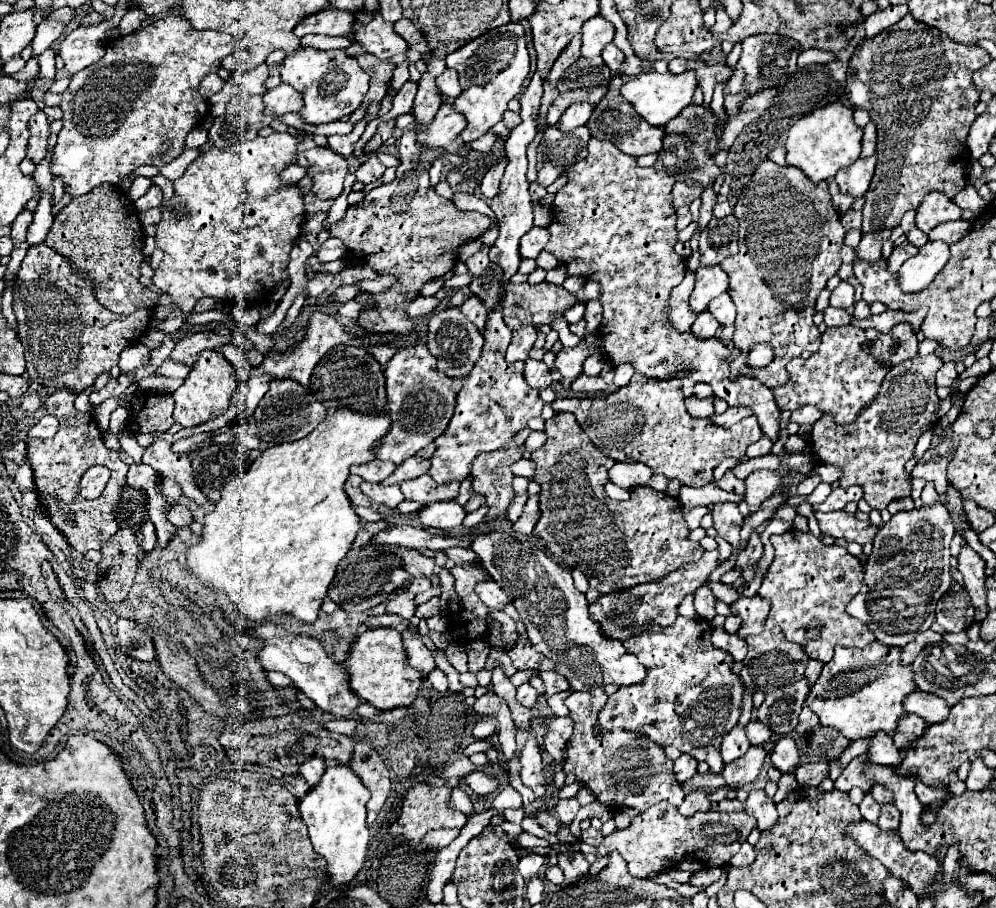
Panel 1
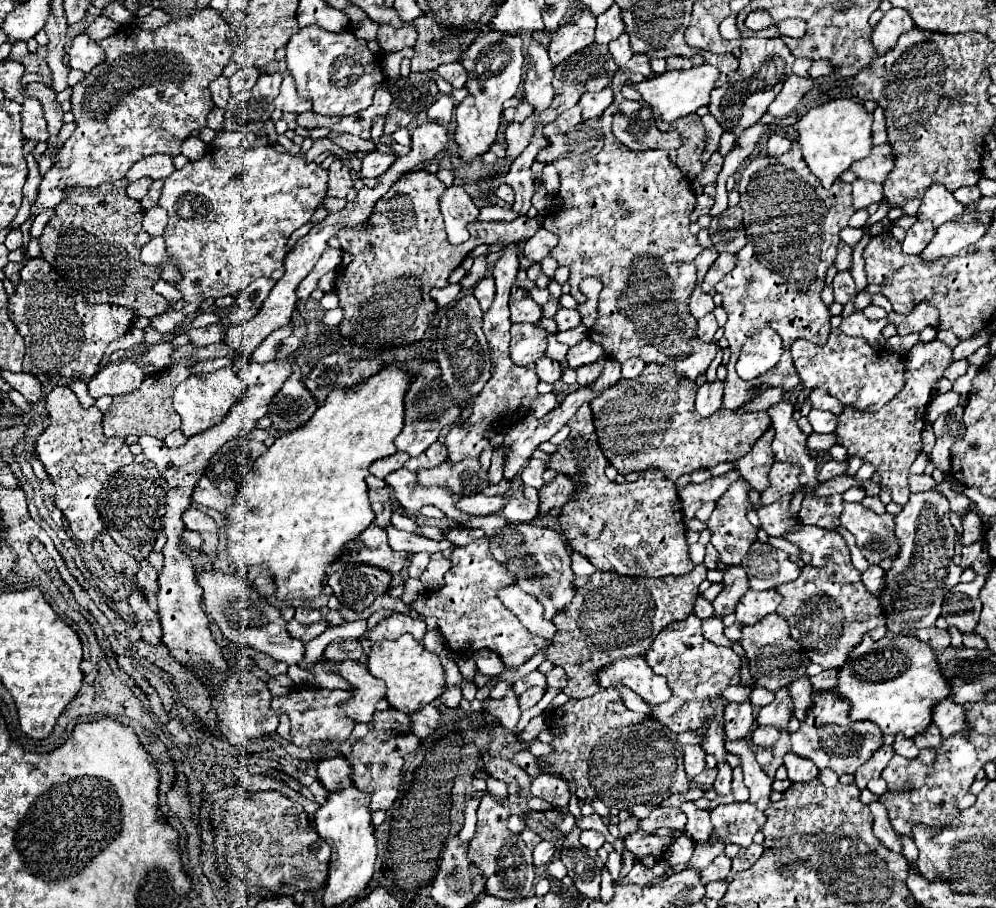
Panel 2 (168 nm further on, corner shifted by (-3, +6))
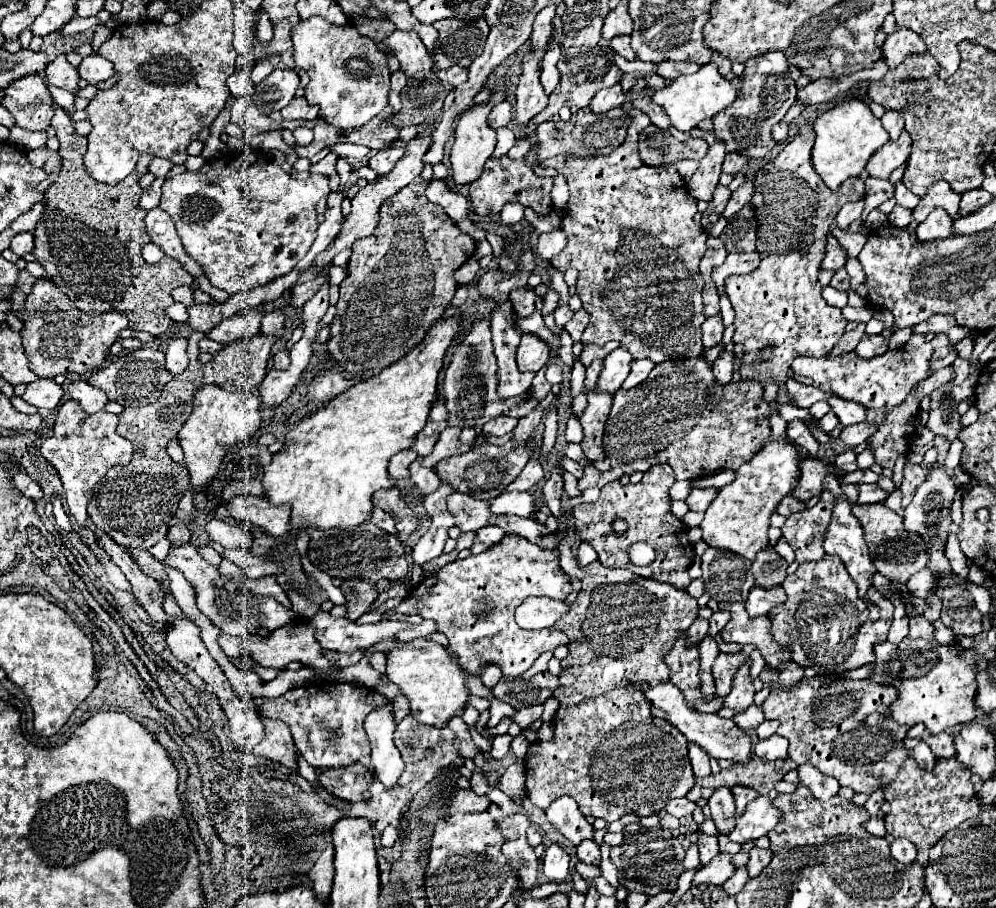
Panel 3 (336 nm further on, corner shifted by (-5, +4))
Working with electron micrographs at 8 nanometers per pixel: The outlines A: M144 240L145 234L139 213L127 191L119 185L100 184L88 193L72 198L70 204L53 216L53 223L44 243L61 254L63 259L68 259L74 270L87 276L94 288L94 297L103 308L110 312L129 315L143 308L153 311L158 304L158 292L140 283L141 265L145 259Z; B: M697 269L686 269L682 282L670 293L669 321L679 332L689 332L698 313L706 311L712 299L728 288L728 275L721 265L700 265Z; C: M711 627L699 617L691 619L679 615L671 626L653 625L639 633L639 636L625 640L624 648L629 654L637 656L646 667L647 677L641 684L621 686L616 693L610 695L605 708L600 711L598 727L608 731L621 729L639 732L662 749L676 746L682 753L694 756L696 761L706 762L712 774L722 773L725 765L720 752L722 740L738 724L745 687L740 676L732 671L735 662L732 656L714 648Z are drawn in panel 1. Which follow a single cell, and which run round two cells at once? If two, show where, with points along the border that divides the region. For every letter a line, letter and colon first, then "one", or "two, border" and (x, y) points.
A: one
B: two, border (695, 271), (694, 287), (689, 295), (688, 302), (697, 313)
C: one

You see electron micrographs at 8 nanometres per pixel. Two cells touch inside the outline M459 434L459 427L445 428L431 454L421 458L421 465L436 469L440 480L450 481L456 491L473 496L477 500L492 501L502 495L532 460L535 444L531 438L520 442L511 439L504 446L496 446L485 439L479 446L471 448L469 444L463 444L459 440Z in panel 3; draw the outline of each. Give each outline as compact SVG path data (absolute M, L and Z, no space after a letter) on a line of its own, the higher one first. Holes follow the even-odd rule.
M459 427L445 428L442 434L439 435L439 440L431 454L421 458L421 465L426 466L426 468L436 469L437 463L441 460L469 452L471 446L463 444L459 440L459 434L461 434L461 428Z
M531 438L520 442L511 439L504 446L496 446L485 439L479 446L473 446L469 452L441 460L437 463L436 473L440 480L450 481L456 491L477 500L492 501L518 479L523 468L532 460L533 448L535 444Z

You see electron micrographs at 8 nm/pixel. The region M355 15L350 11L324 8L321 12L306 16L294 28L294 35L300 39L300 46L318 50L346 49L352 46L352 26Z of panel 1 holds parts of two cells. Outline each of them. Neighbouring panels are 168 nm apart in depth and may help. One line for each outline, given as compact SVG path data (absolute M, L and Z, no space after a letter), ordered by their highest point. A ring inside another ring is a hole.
M327 7L321 12L302 18L294 28L294 35L300 40L309 34L349 37L352 36L354 21L355 15L352 12Z
M309 34L303 36L300 40L300 46L303 48L311 47L318 50L346 49L354 44L355 37L330 37L319 34Z

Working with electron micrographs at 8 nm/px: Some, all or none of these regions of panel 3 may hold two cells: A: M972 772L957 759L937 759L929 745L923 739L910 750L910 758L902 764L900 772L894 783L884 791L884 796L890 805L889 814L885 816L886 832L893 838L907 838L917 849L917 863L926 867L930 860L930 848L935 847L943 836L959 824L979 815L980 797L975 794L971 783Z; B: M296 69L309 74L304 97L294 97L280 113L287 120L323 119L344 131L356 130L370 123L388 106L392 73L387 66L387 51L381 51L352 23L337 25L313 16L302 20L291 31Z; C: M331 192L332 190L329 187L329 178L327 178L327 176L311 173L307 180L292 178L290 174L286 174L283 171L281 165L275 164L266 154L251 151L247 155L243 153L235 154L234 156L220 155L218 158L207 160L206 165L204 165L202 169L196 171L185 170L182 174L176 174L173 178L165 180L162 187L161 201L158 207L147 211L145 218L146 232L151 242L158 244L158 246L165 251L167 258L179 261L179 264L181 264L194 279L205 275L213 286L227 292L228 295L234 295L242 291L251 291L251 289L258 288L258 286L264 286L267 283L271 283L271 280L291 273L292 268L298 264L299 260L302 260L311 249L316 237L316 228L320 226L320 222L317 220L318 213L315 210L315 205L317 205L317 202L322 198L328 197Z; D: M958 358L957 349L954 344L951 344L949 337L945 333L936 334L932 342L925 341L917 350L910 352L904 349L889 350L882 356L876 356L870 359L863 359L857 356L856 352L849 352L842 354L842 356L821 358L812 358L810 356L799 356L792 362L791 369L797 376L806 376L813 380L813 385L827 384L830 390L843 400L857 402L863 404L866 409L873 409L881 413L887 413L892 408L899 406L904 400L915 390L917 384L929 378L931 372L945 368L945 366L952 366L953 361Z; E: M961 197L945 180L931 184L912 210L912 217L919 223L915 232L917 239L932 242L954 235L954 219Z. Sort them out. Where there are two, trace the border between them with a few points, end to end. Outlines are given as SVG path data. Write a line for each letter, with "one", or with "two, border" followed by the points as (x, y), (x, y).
A: two, border (910, 757), (925, 770), (933, 769), (938, 759)
B: two, border (304, 97), (309, 103), (314, 104), (318, 108), (320, 118)
C: two, border (158, 207), (173, 222), (184, 250), (199, 265), (204, 274)
D: two, border (931, 342), (933, 348), (933, 354), (929, 360), (929, 369), (931, 371)
E: two, border (954, 218), (939, 207), (931, 211), (919, 223)

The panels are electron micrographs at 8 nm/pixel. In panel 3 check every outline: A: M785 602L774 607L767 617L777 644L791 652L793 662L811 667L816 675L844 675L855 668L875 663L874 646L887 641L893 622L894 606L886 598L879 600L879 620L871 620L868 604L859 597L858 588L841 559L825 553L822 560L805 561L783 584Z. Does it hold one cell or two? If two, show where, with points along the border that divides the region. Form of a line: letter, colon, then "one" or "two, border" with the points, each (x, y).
A: one

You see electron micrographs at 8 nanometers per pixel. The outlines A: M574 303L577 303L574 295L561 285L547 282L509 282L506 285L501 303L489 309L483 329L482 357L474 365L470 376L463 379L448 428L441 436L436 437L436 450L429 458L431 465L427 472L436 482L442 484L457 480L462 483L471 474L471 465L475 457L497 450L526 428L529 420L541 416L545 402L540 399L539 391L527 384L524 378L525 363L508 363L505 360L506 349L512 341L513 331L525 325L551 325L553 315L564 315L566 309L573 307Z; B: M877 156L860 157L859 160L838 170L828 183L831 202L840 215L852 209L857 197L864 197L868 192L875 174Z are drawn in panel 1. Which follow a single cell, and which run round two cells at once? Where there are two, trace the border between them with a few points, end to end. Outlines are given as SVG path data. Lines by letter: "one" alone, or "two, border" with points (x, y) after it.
A: two, border (501, 303), (503, 321), (513, 330)
B: two, border (833, 178), (842, 192), (857, 196)

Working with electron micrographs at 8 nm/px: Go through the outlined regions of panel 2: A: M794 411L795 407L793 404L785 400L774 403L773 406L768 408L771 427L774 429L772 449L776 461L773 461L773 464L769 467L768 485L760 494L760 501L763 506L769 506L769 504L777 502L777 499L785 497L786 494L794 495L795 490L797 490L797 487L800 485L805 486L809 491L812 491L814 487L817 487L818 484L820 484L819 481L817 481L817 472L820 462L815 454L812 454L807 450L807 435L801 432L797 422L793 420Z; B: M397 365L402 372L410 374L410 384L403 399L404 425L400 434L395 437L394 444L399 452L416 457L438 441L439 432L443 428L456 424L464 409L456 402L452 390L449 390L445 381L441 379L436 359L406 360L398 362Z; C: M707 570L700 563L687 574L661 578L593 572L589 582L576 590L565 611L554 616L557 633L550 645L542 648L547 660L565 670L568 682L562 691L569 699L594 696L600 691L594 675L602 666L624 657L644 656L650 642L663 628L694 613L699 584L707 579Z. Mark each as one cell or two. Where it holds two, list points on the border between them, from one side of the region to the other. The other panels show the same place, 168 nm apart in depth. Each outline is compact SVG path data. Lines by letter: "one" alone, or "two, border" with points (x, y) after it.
A: two, border (776, 461), (780, 460), (792, 464), (799, 471), (797, 478), (800, 484)
B: one
C: one

